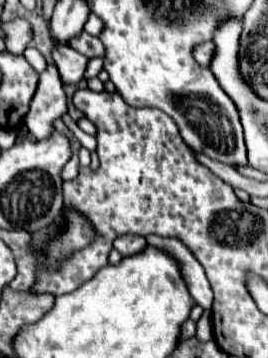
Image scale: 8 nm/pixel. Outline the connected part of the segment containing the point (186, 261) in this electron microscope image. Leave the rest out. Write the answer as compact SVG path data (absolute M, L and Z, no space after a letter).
M147 235L145 237L149 245L155 245L157 249L165 249L167 253L173 253L173 257L179 261L183 277L187 281L189 293L191 297L205 309L211 311L213 305L213 291L209 287L209 281L205 277L203 267L199 265L199 261L193 257L193 253L179 241L179 239L165 239L159 235Z

